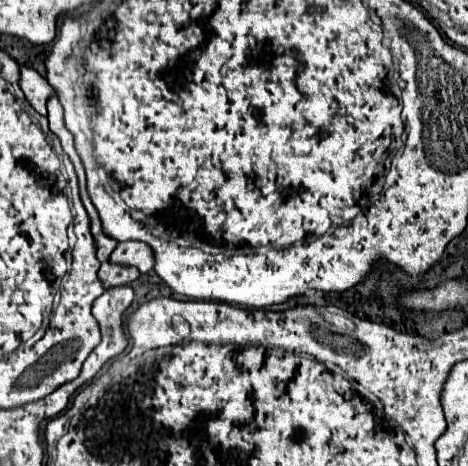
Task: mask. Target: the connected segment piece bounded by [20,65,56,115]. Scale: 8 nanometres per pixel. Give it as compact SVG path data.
M22 67L20 69L20 87L26 95L26 99L30 101L30 105L40 113L46 115L46 103L48 99L56 93L56 89L32 67Z

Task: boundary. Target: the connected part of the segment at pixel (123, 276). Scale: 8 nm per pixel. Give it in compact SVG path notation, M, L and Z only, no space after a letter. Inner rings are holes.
M104 261L100 265L100 271L98 271L98 277L102 279L102 283L106 287L110 287L110 285L128 285L138 275L140 273L138 273L136 267L124 267L124 265L116 265L112 261Z

